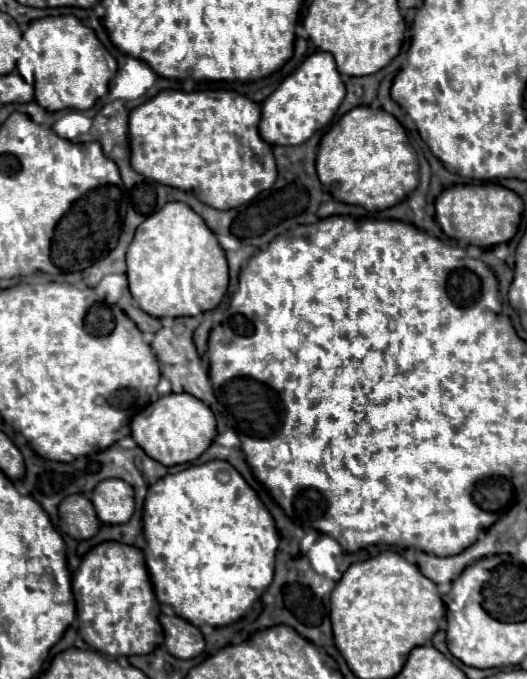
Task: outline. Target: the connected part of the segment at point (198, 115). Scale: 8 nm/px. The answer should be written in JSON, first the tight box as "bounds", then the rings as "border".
{"bounds":[129,90,277,210],"border":[[[163,90],[159,92],[155,98],[151,98],[149,102],[137,106],[131,116],[129,116],[129,142],[131,142],[131,166],[133,170],[137,170],[139,174],[143,174],[149,180],[155,180],[159,184],[165,186],[173,186],[185,192],[191,192],[197,200],[201,200],[207,206],[213,206],[217,210],[229,210],[229,208],[237,208],[245,202],[249,202],[253,196],[257,196],[259,192],[267,190],[273,186],[275,178],[277,178],[277,168],[275,168],[275,158],[273,158],[273,150],[267,142],[263,142],[263,138],[259,136],[259,118],[261,118],[261,106],[255,104],[253,100],[233,92],[233,90],[205,90],[205,92],[179,92],[179,90]]]}

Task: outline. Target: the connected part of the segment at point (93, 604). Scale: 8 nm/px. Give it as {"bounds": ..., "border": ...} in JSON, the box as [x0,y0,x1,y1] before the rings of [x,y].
{"bounds":[71,542,163,658],"border":[[[101,542],[83,556],[71,588],[77,602],[79,634],[93,650],[117,658],[149,654],[163,644],[159,602],[151,590],[145,556],[139,548],[121,542]]]}

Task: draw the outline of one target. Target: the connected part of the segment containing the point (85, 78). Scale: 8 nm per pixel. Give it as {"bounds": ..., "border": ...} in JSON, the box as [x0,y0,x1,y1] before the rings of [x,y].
{"bounds":[15,14,117,110],"border":[[[73,14],[47,16],[29,24],[22,33],[18,50],[21,56],[15,70],[35,87],[35,100],[41,108],[55,110],[89,110],[101,96],[107,94],[109,80],[115,76],[117,62],[99,42],[95,32],[79,22]]]}

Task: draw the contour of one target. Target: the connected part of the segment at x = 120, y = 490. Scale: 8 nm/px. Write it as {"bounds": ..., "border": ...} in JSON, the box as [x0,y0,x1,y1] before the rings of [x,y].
{"bounds":[91,480,133,524],"border":[[[123,480],[99,482],[91,500],[103,524],[125,524],[133,514],[133,488]]]}

